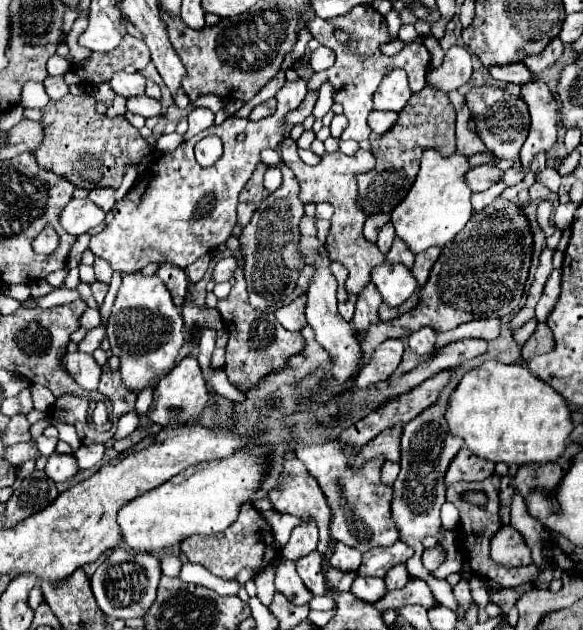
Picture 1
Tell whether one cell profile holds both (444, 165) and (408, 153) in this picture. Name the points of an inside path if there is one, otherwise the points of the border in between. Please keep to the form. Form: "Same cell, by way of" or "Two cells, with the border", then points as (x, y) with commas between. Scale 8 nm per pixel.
Two cells, with the border (396, 207), (399, 201), (406, 197), (407, 191), (410, 191), (411, 185), (416, 181), (422, 154), (427, 149), (436, 149), (445, 155), (457, 151)

